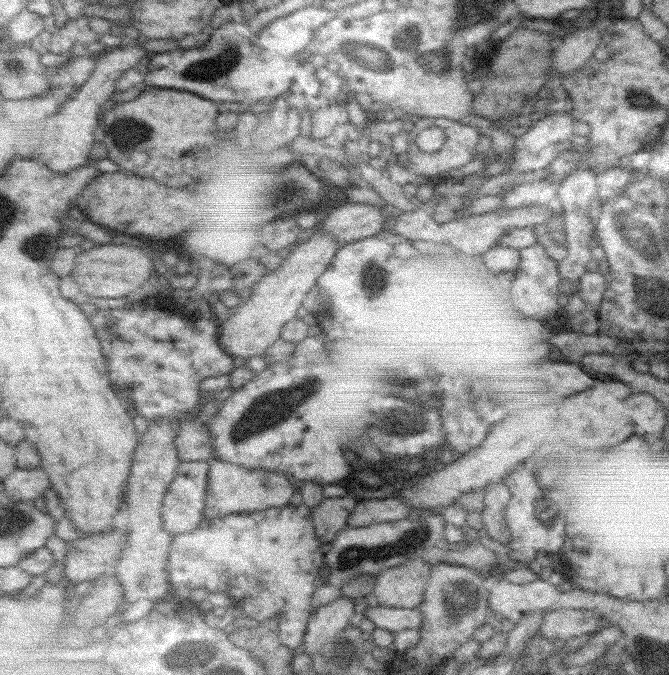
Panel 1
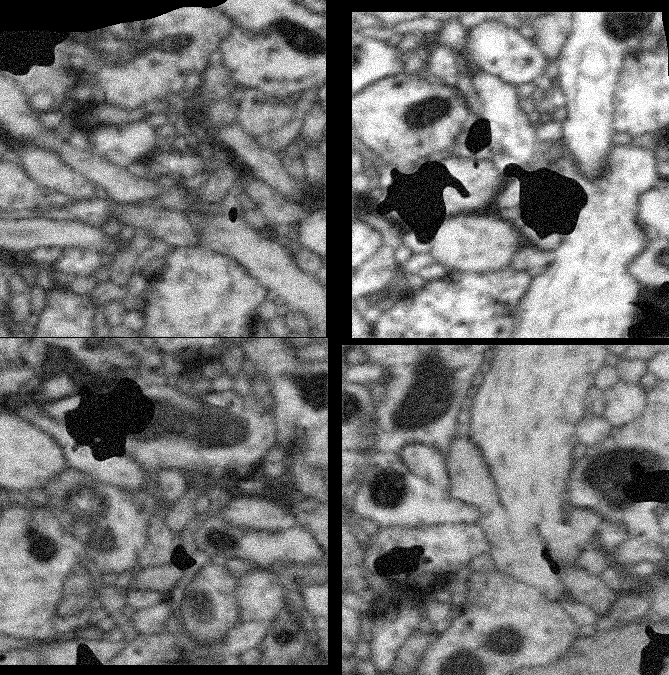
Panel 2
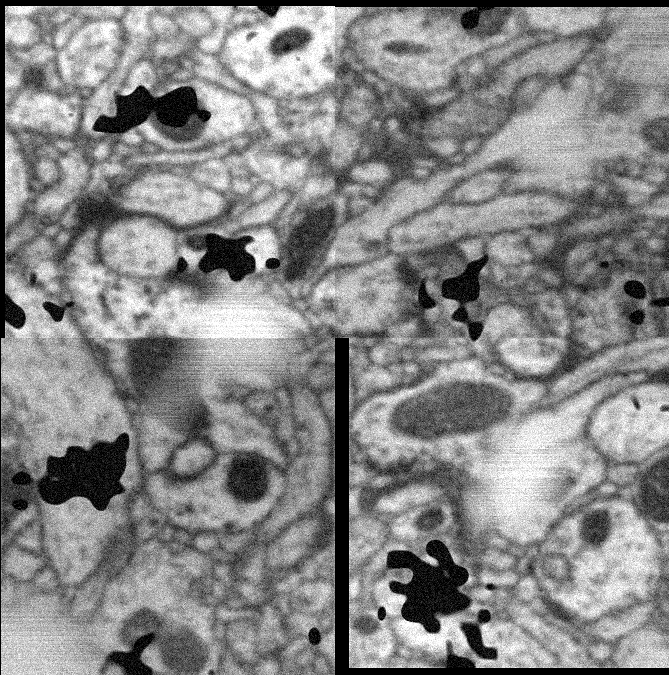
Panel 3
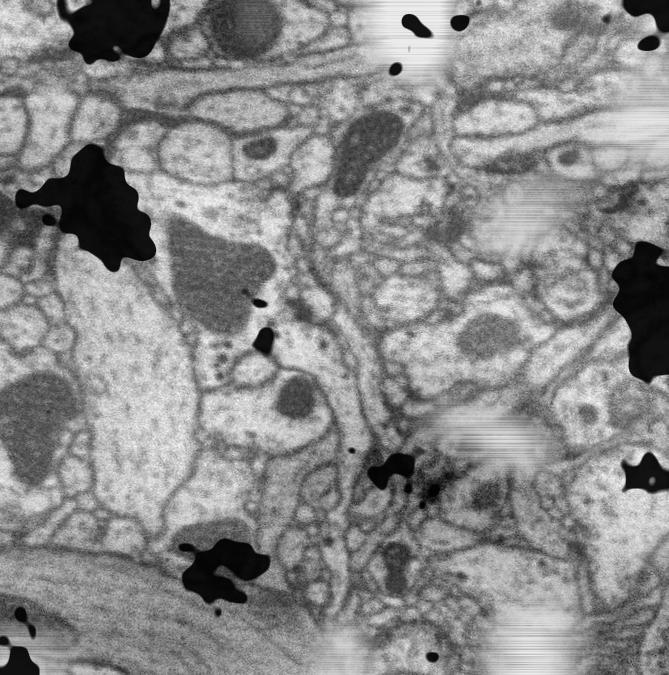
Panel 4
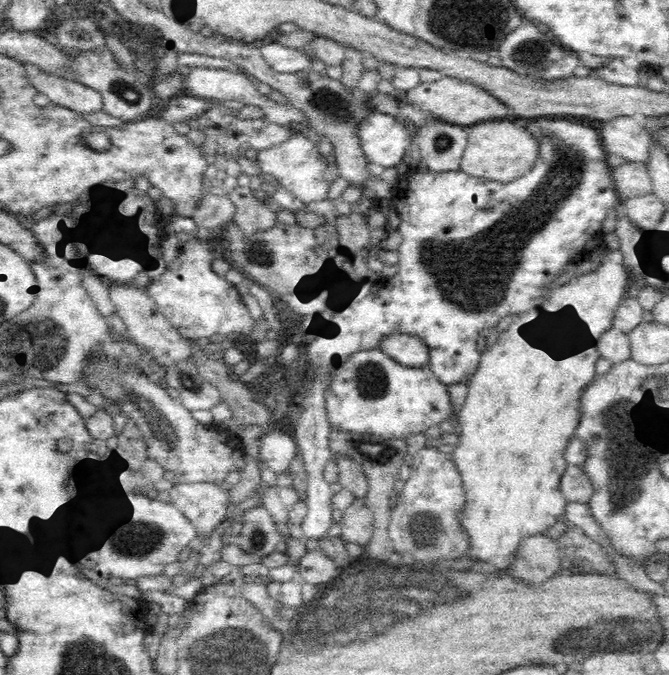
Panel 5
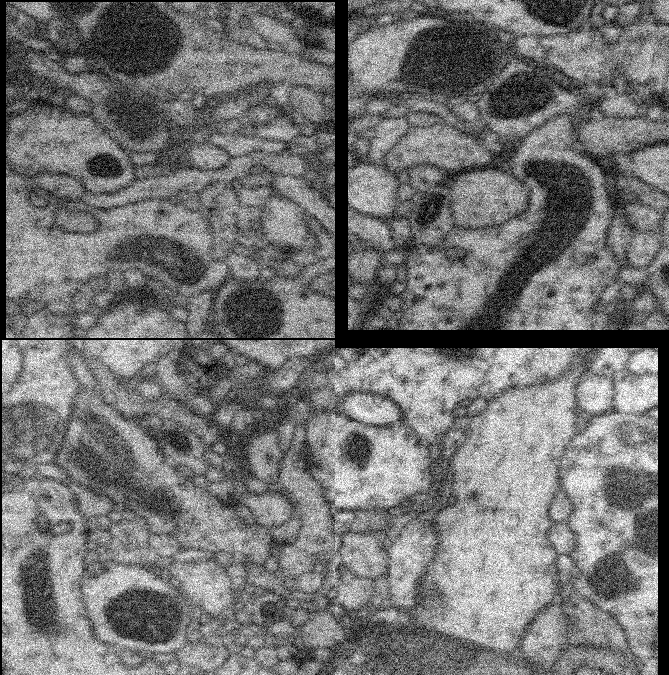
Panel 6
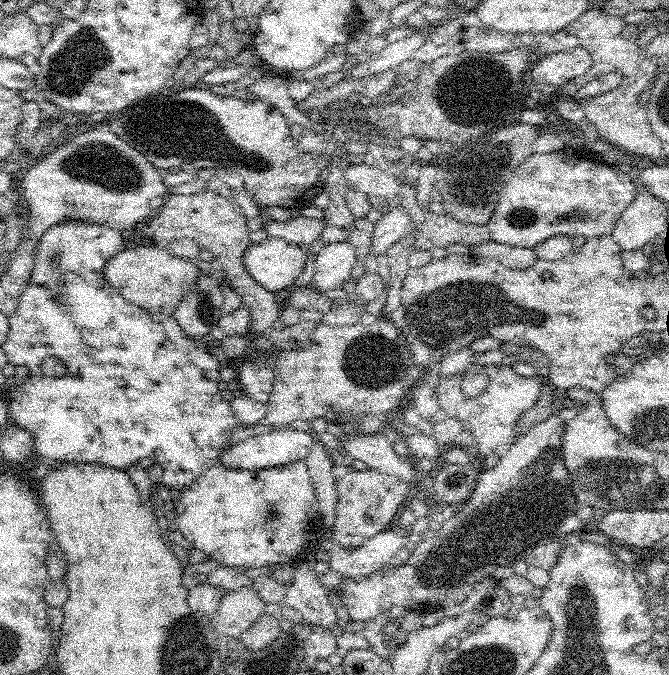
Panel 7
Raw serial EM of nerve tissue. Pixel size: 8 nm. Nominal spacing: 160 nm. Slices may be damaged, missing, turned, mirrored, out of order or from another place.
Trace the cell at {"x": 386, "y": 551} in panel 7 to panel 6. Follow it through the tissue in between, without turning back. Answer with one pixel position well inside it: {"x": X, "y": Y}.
{"x": 272, "y": 511}

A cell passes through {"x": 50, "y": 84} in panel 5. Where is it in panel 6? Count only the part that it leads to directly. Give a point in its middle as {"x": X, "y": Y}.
{"x": 65, "y": 187}

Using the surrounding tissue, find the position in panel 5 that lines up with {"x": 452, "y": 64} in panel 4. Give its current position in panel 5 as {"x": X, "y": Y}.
{"x": 264, "y": 27}

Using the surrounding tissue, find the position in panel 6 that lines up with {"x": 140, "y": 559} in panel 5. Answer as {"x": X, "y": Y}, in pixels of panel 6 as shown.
{"x": 152, "y": 634}

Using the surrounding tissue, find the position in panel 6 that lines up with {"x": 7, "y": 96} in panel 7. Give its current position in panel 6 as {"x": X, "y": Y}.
{"x": 613, "y": 20}

